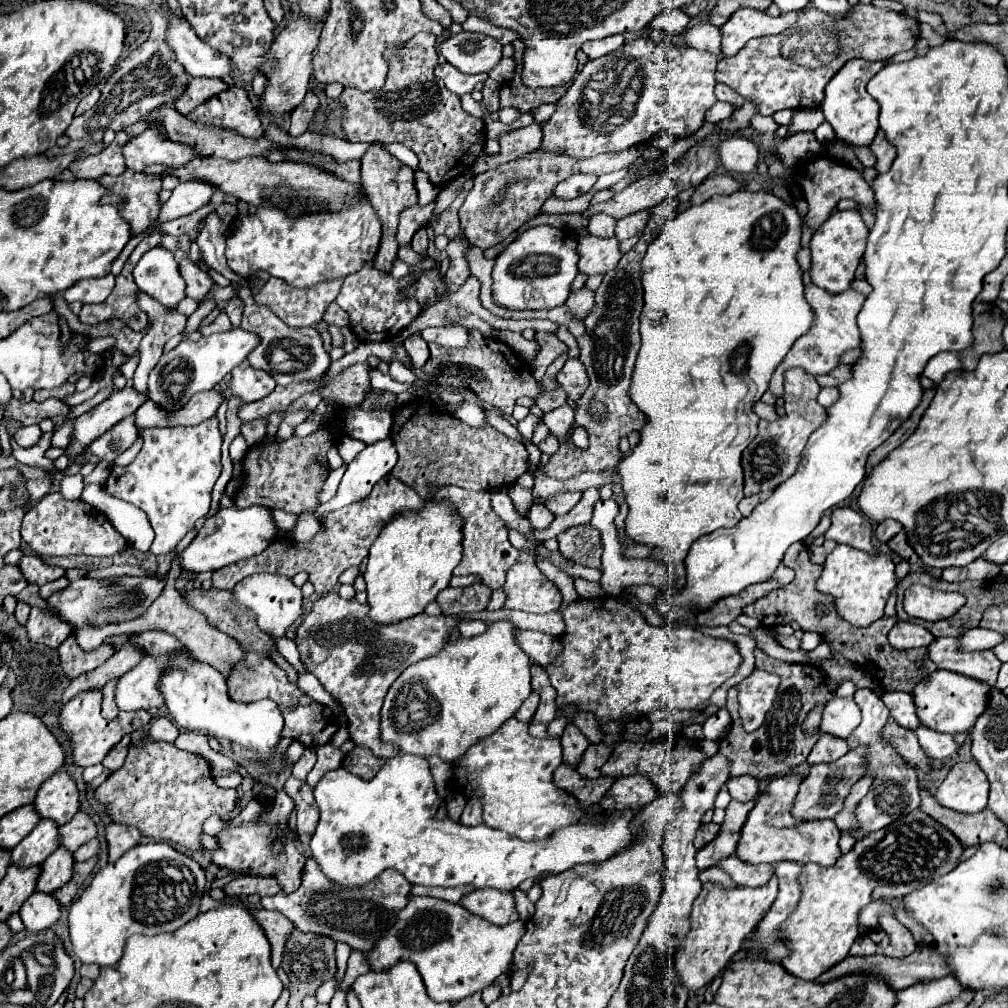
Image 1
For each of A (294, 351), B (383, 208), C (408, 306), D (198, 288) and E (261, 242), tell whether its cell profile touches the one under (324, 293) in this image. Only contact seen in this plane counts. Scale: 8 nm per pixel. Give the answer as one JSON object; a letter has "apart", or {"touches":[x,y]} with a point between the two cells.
{"A":{"touches":[278,316]},"B":"apart","C":{"touches":[340,288]},"D":"apart","E":{"touches":[304,287]}}

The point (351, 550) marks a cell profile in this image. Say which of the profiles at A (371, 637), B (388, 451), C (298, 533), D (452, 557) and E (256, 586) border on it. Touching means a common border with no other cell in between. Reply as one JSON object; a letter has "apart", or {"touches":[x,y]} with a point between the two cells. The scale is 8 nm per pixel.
{"A":{"touches":[328,592]},"B":{"touches":[358,501]},"C":{"touches":[310,540]},"D":{"touches":[389,521]},"E":{"touches":[261,572]}}

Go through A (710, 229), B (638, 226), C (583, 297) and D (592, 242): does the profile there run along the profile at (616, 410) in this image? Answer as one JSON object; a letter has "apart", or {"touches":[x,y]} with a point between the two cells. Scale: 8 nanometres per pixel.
{"A":{"touches":[639,325]},"B":{"touches":[642,233]},"C":{"touches":[594,308]},"D":{"touches":[616,266]}}

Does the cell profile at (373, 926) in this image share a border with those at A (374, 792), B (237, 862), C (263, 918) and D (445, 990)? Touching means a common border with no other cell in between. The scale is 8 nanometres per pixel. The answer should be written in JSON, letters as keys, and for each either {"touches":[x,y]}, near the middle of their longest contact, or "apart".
{"A":{"touches":[357,886]},"B":{"touches":[301,879]},"C":{"touches":[280,913]},"D":{"touches":[390,924]}}

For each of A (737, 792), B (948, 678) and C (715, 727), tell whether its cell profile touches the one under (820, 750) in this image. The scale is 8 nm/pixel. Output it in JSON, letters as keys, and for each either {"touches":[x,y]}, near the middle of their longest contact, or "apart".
{"A":"apart","B":"apart","C":"apart"}

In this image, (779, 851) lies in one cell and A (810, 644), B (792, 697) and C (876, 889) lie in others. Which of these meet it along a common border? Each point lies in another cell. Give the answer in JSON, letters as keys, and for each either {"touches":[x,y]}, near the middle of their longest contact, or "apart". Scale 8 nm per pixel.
{"A":"apart","B":{"touches":[781,774]},"C":{"touches":[822,864]}}

